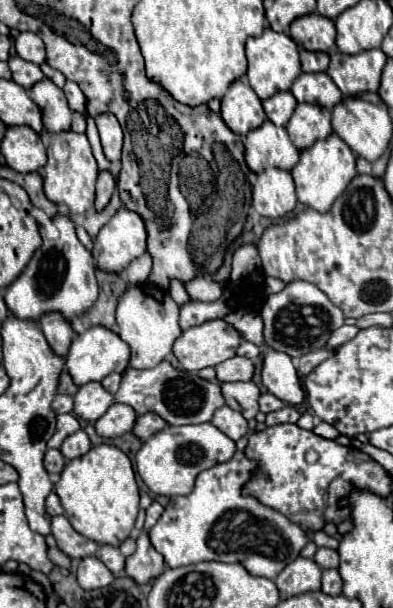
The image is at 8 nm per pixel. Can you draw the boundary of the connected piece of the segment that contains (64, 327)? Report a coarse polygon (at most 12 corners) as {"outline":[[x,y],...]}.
{"outline":[[61,312],[39,324],[53,352],[67,356],[73,330]]}

